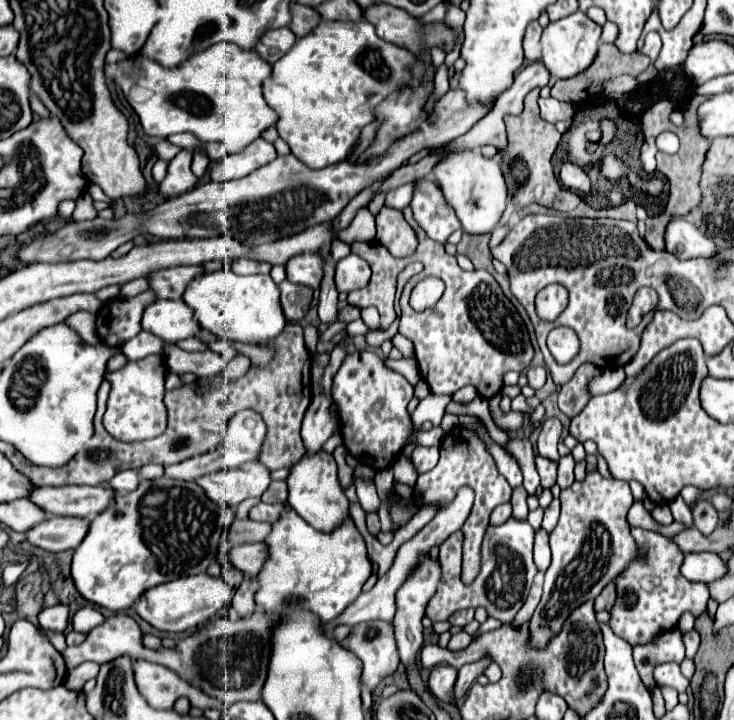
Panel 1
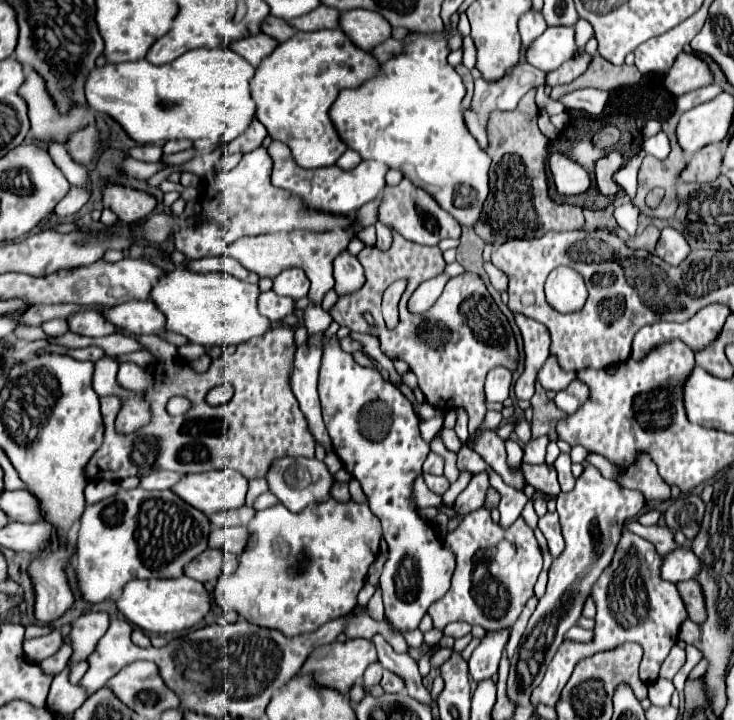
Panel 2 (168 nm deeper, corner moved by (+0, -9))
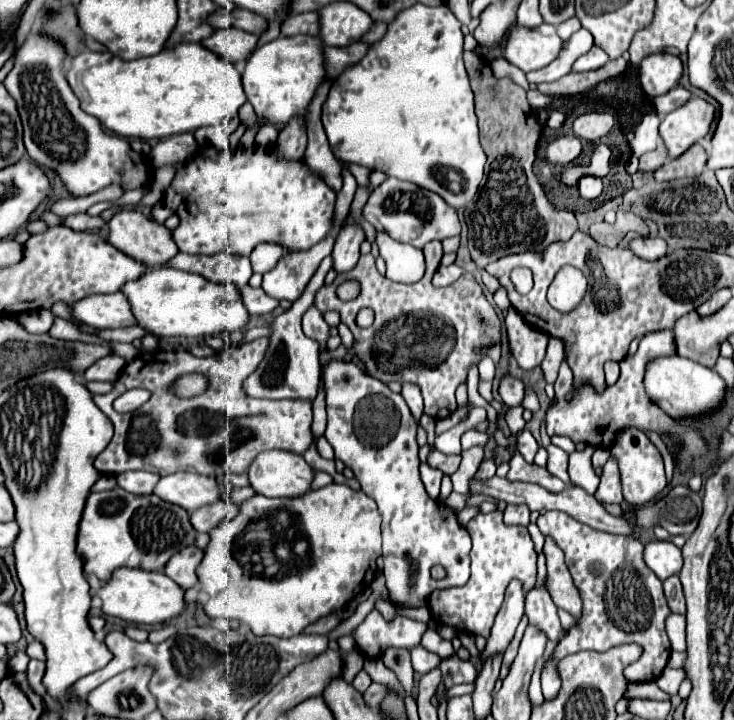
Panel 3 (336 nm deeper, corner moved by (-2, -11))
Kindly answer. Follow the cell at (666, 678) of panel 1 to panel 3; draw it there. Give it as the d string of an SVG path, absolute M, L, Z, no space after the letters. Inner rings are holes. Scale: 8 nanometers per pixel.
M545 511L537 519L537 527L545 537L551 537L559 549L563 549L565 563L583 599L583 615L577 627L567 631L567 637L559 641L559 645L541 669L541 685L545 699L551 701L559 693L559 659L587 649L607 651L621 643L643 645L641 661L631 663L625 669L625 677L631 683L655 681L665 669L671 653L671 643L665 631L665 619L671 615L671 609L667 607L663 595L663 583L647 567L647 563L643 563L643 543L633 537L611 535L591 529L571 519L569 515L563 515L561 511Z

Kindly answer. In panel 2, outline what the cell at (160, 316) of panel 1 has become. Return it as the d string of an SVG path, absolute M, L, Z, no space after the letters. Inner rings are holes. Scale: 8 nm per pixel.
M125 301L121 305L103 311L103 317L115 327L127 329L135 335L149 333L159 335L165 329L165 317L153 305L153 301Z

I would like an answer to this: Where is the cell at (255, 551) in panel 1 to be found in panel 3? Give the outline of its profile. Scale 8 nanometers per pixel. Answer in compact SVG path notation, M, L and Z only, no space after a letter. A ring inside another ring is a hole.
M191 545L169 559L165 573L171 579L175 579L175 583L179 583L183 589L189 589L189 587L197 585L197 581L199 581L197 567L201 561L203 561L203 549Z

